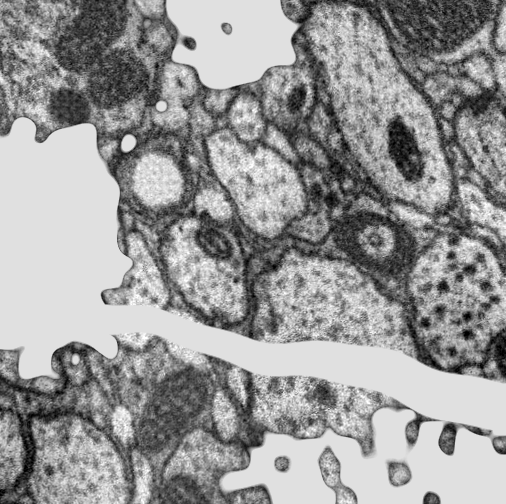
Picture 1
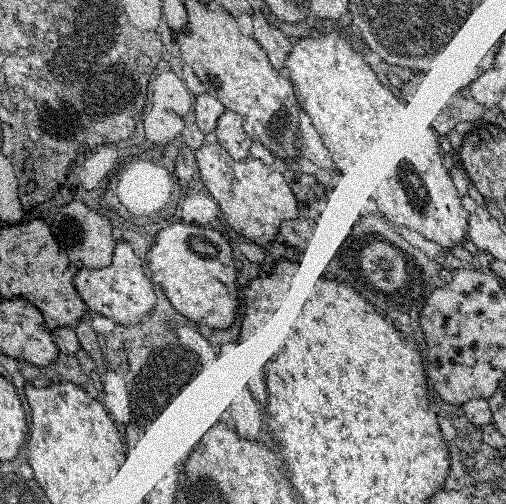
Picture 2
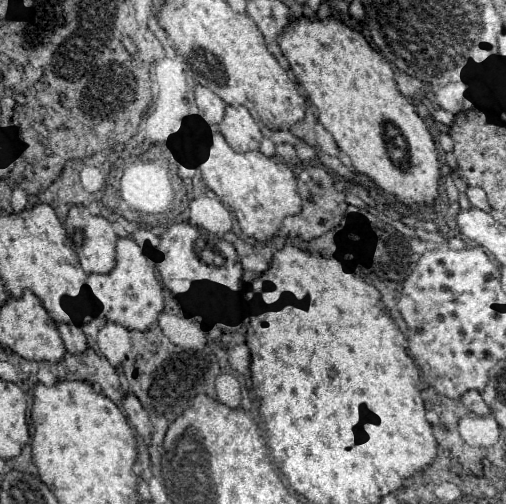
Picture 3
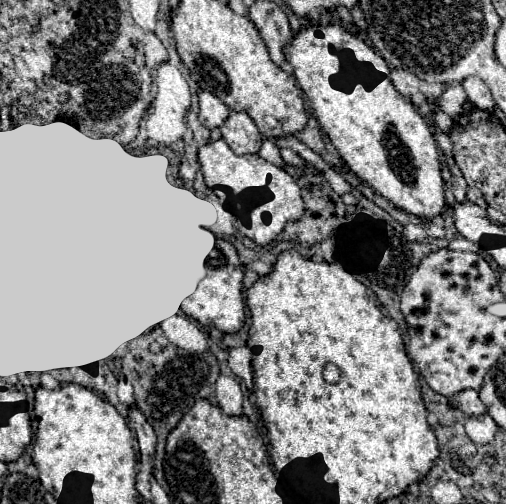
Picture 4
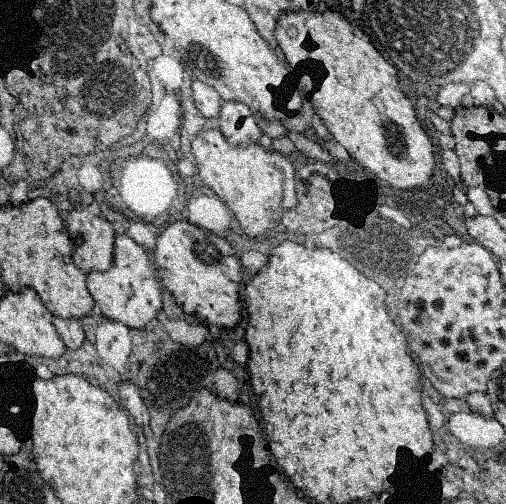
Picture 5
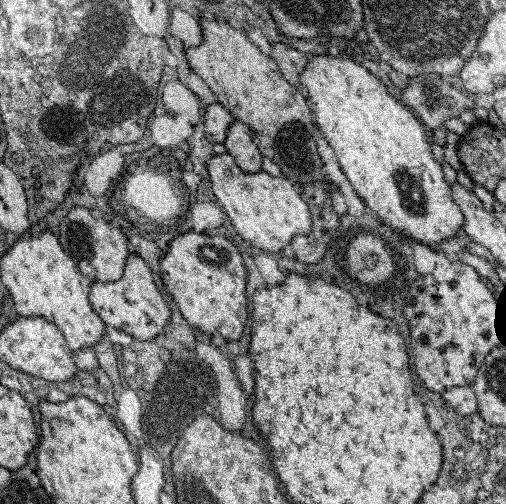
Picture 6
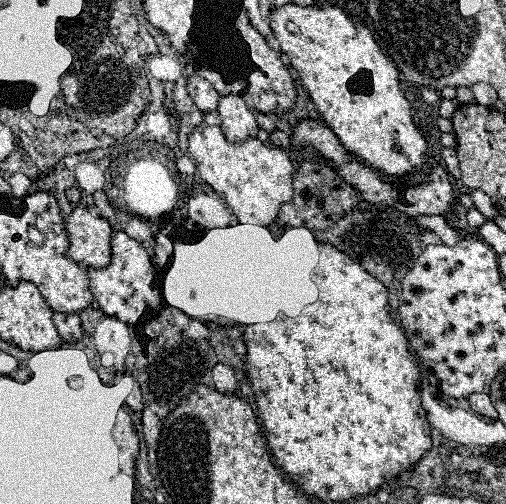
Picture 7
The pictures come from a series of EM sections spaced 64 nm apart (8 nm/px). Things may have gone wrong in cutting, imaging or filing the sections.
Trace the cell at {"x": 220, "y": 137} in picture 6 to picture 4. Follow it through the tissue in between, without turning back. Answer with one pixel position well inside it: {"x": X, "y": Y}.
{"x": 214, "y": 112}

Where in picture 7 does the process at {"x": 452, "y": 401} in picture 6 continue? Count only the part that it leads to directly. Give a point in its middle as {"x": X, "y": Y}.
{"x": 482, "y": 405}

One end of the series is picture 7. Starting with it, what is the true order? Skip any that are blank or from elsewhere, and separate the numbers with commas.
7, 5, 3, 4, 1, 2, 6

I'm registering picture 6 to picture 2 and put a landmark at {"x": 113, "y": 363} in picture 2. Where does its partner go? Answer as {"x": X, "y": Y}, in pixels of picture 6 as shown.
{"x": 128, "y": 376}

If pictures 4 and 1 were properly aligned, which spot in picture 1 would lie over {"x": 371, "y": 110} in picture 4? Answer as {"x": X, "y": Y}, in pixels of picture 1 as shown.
{"x": 377, "y": 84}

